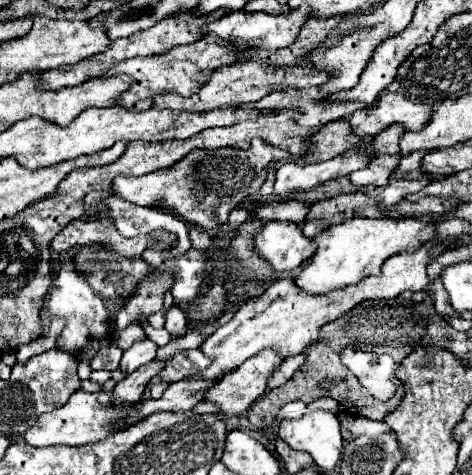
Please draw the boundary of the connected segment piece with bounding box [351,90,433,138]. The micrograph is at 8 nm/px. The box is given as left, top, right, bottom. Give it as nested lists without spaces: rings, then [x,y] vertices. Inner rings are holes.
[[[381,92],[373,108],[361,108],[351,114],[351,126],[357,136],[373,138],[377,132],[385,130],[391,124],[405,124],[407,130],[417,132],[433,116],[431,104],[421,104],[409,100],[401,92]]]

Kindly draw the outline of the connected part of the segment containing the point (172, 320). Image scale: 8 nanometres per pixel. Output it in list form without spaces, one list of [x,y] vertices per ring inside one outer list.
[[[171,306],[165,312],[165,328],[173,334],[173,336],[181,336],[183,328],[185,328],[185,312],[177,306]]]

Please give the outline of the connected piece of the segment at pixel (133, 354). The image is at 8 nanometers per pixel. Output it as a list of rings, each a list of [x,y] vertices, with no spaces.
[[[143,338],[143,340],[137,340],[133,342],[131,348],[127,348],[123,352],[123,360],[121,360],[121,370],[123,372],[135,372],[139,366],[151,362],[157,354],[157,344],[151,342],[149,338]]]

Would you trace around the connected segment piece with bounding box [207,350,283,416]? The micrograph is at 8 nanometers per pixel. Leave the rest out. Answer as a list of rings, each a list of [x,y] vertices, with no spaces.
[[[273,350],[259,352],[237,370],[223,376],[209,392],[207,402],[217,404],[225,416],[243,414],[267,390],[269,376],[283,364]]]

